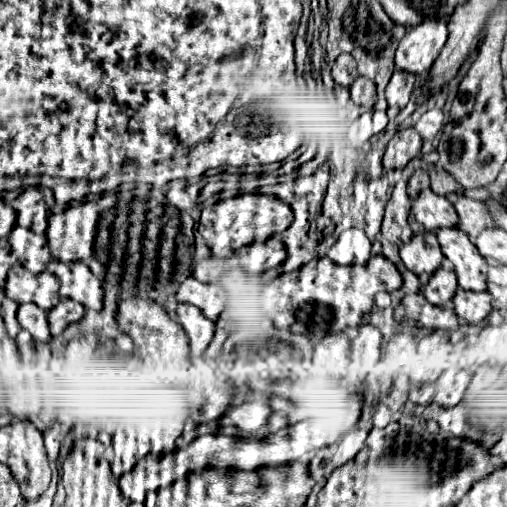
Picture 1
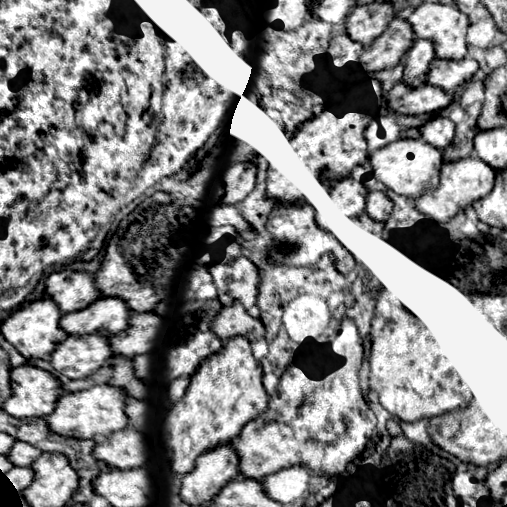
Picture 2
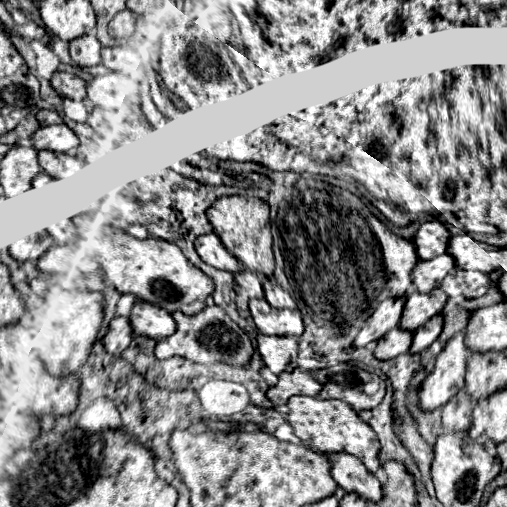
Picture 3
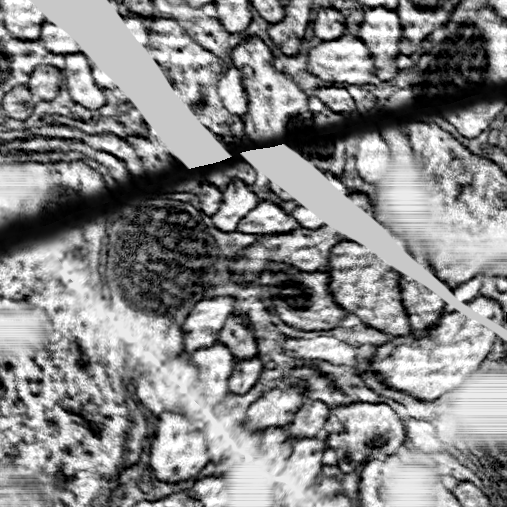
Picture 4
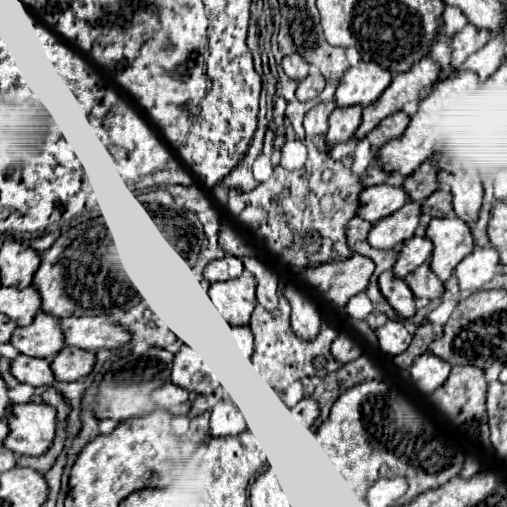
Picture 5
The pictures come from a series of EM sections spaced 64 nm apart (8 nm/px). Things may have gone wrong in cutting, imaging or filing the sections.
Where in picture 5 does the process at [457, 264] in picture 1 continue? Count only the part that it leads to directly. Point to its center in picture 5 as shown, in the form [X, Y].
[452, 238]

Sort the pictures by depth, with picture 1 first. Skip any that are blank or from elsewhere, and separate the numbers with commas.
1, 4, 3, 2, 5

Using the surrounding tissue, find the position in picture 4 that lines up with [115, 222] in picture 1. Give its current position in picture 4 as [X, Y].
[137, 282]

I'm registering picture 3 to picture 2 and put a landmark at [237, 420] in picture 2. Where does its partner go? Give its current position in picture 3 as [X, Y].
[322, 447]

